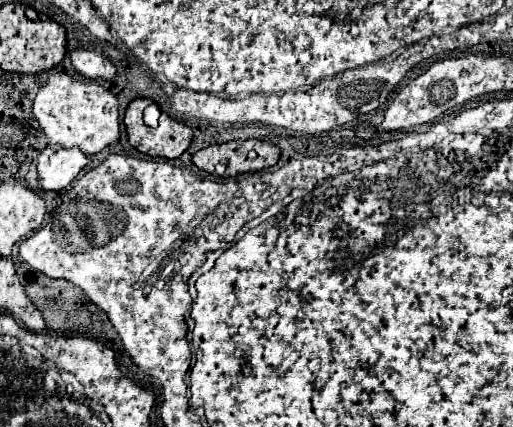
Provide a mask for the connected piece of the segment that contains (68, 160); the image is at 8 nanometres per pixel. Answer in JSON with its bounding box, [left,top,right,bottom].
[37,147,87,191]

